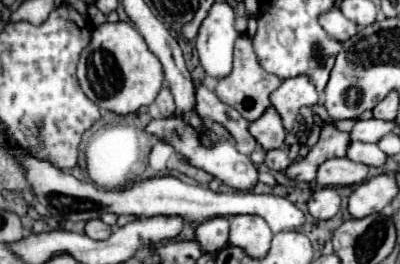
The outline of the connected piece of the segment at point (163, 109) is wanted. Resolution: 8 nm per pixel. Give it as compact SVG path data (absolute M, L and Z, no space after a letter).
M162 87L162 91L156 97L156 103L160 107L160 117L174 117L176 115L176 105L172 99L172 93L168 91L168 87Z

